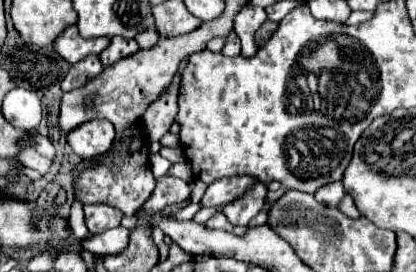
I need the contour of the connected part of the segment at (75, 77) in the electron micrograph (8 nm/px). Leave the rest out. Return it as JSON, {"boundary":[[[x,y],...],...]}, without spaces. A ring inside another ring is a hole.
{"boundary":[[[87,56],[85,60],[71,66],[69,74],[61,82],[61,90],[67,92],[67,90],[73,90],[73,88],[81,88],[87,80],[93,80],[93,76],[99,76],[101,70],[103,68],[101,68],[99,56]]]}

